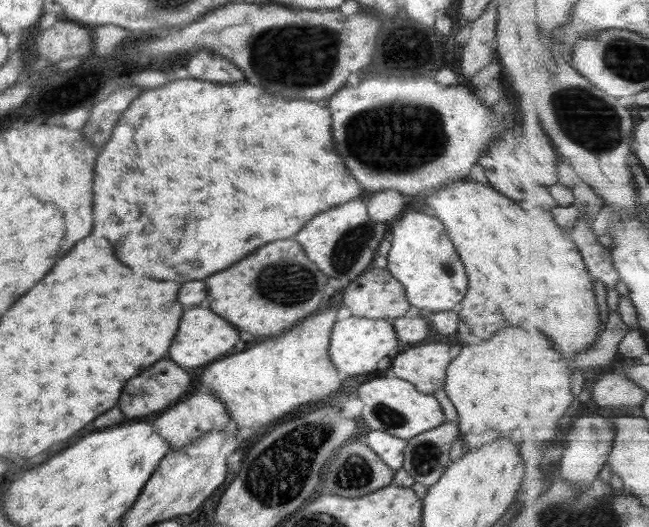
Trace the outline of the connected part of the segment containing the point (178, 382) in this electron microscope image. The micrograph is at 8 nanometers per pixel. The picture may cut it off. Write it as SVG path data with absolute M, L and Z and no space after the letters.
M160 360L152 368L144 370L140 376L126 382L120 402L118 402L118 408L124 412L124 416L128 420L150 416L150 414L153 417L161 414L172 404L178 403L182 394L186 394L186 390L190 388L190 384L192 384L190 374L186 374L178 364L174 364L172 360Z

